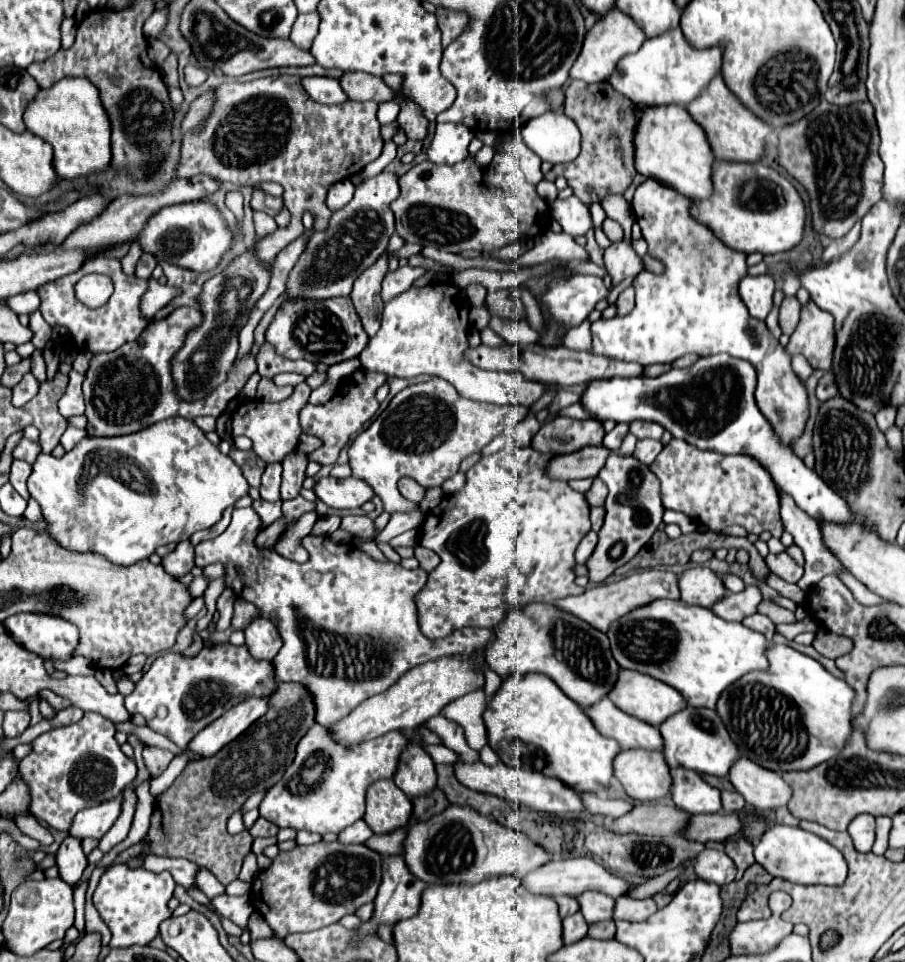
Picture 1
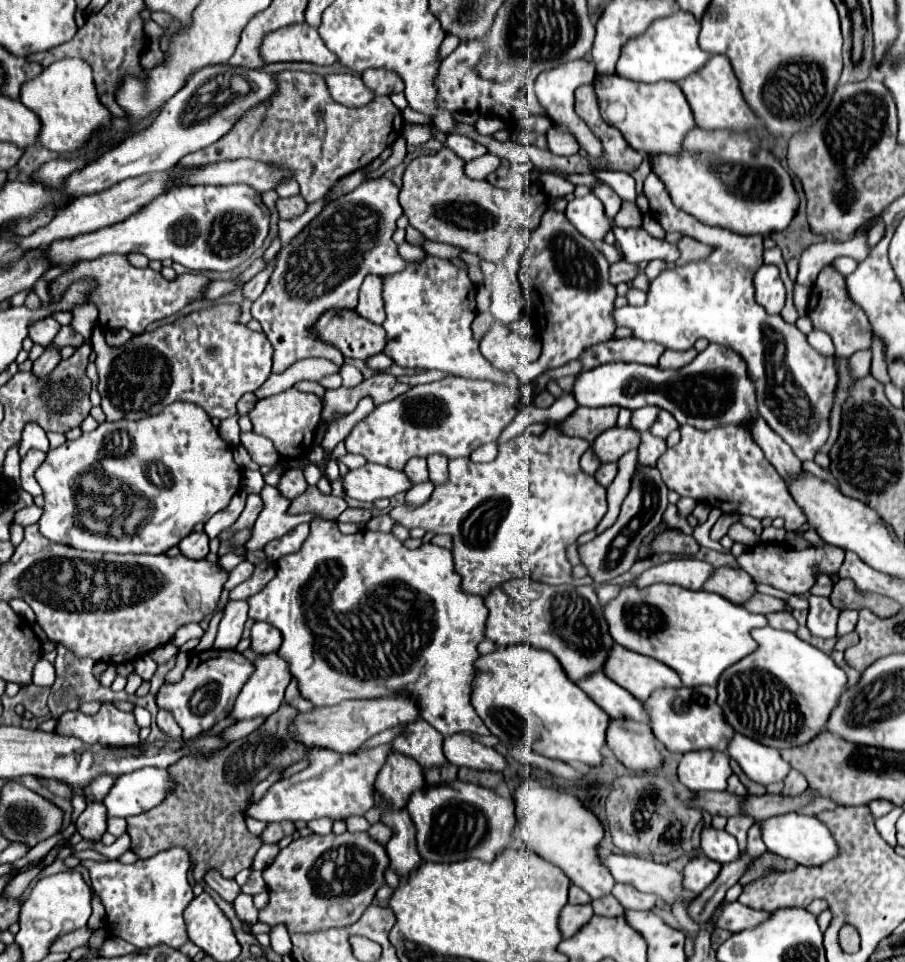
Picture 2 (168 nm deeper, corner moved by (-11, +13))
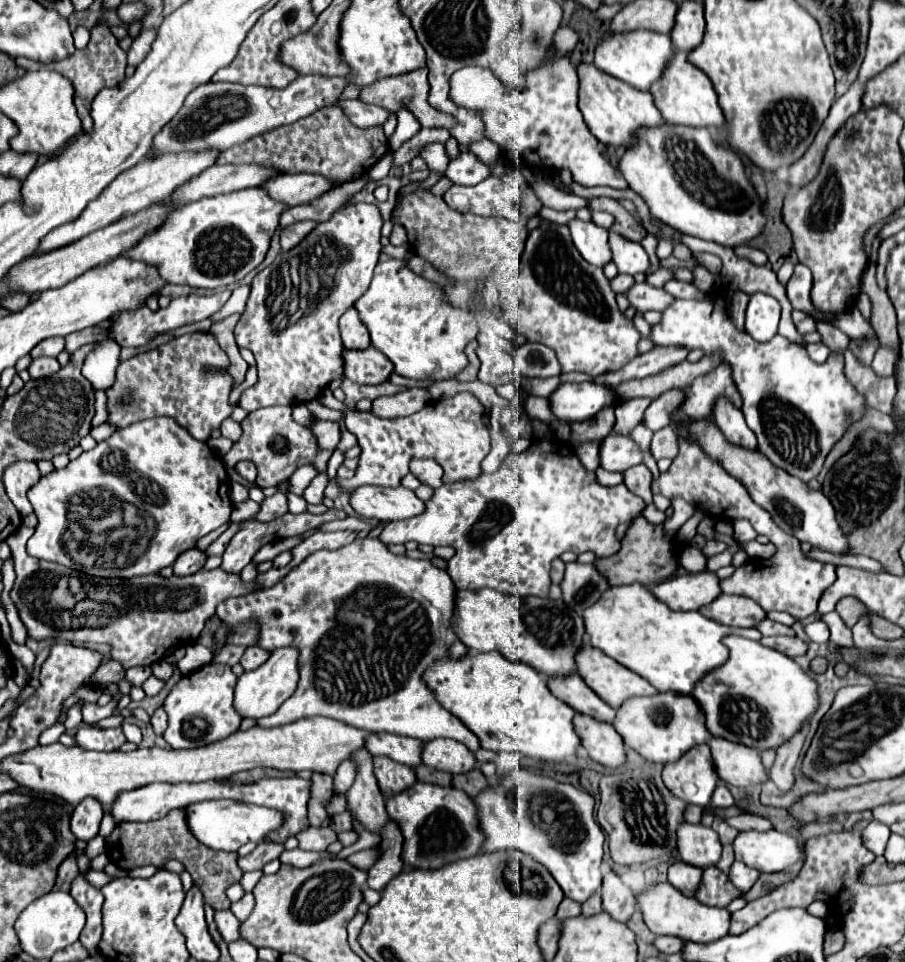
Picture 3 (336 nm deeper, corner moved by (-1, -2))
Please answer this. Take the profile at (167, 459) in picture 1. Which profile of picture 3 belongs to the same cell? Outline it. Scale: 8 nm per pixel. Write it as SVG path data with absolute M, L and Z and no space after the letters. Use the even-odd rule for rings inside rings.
M157 417L133 423L125 429L117 429L109 439L97 443L95 449L69 461L67 467L43 475L39 483L27 491L39 521L33 537L27 541L27 551L31 557L55 561L101 577L127 579L133 575L159 573L163 567L173 565L185 549L195 547L199 537L229 523L233 503L227 483L229 479L221 457L215 457L203 441L193 439L193 435L173 419ZM91 489L111 491L121 501L137 505L155 519L157 527L155 535L149 539L149 547L125 569L83 569L65 553L63 535L69 527L67 503L73 495Z

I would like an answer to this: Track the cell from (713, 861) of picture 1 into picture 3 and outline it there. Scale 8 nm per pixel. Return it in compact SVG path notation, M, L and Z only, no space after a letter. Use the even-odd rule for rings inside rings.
M683 823L681 831L677 831L677 837L677 849L685 863L707 869L717 865L721 859L721 843L713 829Z

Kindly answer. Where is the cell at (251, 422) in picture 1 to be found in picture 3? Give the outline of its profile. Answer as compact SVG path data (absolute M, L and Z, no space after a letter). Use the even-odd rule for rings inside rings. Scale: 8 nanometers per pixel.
M289 405L257 409L241 421L241 427L243 427L241 439L231 447L231 451L223 457L223 461L225 461L225 465L235 467L235 463L239 463L243 459L251 459L259 471L257 481L255 481L259 487L275 487L277 483L289 479L297 467L307 465L307 463L313 463L317 467L317 471L327 469L327 459L329 459L331 451L317 449L311 429L305 425L299 425L291 417Z

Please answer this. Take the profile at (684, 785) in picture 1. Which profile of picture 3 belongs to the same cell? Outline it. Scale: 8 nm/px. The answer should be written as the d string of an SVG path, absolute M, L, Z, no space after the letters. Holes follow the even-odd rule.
M707 745L693 747L689 755L683 755L677 763L669 763L663 769L665 787L689 805L707 807L717 781L719 777Z

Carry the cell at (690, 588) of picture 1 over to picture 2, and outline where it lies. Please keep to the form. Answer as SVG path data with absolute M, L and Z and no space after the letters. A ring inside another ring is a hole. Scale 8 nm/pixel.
M717 568L709 580L705 582L703 590L715 592L719 596L725 596L733 604L747 602L755 592L755 580L741 568Z

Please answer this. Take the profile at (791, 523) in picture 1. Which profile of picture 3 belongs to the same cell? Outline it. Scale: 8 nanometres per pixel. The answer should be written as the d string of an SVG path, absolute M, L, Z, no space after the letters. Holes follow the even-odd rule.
M721 399L721 403L717 403L715 425L721 429L721 433L725 435L725 439L729 443L739 445L749 451L757 451L757 437L753 435L753 431L749 431L745 417L741 415L741 409L729 407L729 403L725 403L725 399Z

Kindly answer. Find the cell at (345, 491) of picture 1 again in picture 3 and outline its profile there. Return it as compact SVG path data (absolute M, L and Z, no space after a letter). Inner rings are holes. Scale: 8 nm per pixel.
M363 485L351 493L349 503L357 515L379 521L407 519L423 511L423 501L405 487L389 489L377 485Z

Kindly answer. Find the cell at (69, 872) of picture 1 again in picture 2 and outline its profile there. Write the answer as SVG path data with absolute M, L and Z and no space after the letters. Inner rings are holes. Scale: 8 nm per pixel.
M93 800L87 804L75 824L85 840L101 840L107 830L107 808L103 808L103 802Z

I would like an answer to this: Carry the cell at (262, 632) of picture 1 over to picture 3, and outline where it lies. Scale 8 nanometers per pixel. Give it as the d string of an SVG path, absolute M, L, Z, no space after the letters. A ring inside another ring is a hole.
M247 647L245 649L245 653L243 653L243 657L241 657L241 665L243 665L243 669L247 671L247 669L257 669L259 665L263 665L267 659L269 659L269 651L265 651L265 649L261 649L261 647Z

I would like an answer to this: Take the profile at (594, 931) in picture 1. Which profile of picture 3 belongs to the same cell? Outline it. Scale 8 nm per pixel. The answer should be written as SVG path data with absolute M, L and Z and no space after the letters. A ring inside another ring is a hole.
M593 895L593 899L587 899L585 903L583 903L583 915L585 917L591 917L591 915L597 915L597 913L601 913L603 909L601 909L601 897L599 895Z

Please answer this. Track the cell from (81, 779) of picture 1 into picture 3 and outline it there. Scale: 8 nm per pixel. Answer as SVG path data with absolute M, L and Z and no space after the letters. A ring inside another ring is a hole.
M79 727L73 739L81 749L93 749L93 751L115 751L127 741L121 727L115 729Z

